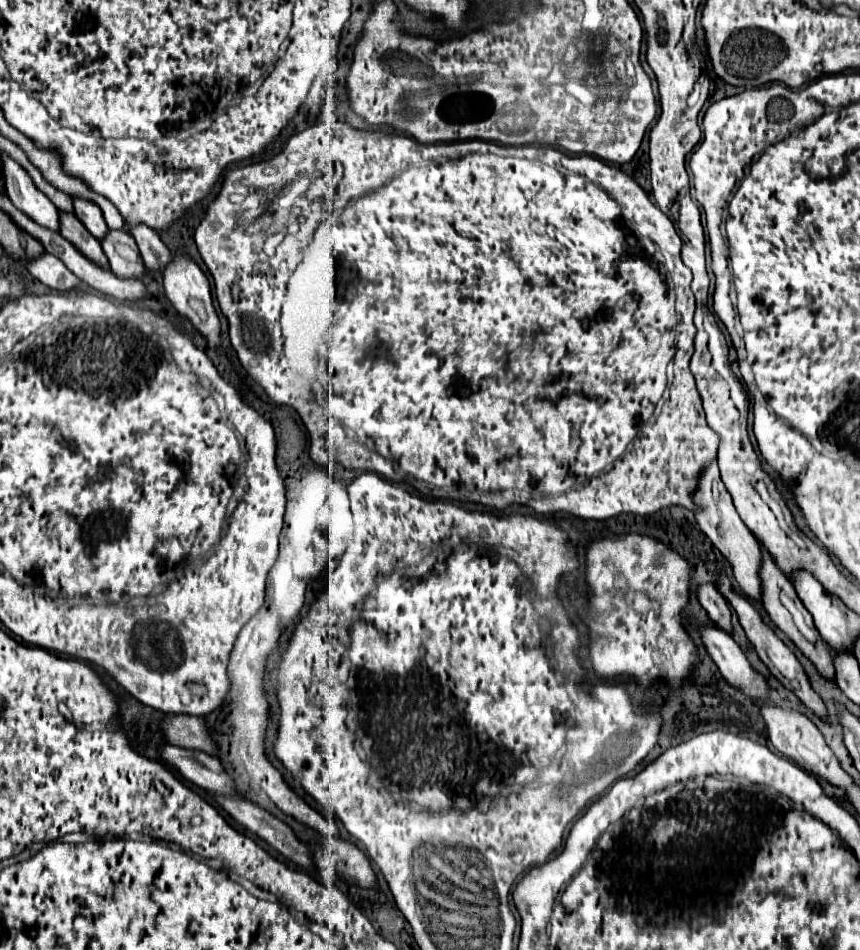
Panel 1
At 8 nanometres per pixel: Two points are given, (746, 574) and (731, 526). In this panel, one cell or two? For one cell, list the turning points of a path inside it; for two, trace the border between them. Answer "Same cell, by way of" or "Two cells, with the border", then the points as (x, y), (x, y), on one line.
Same cell, by way of (740, 550)

